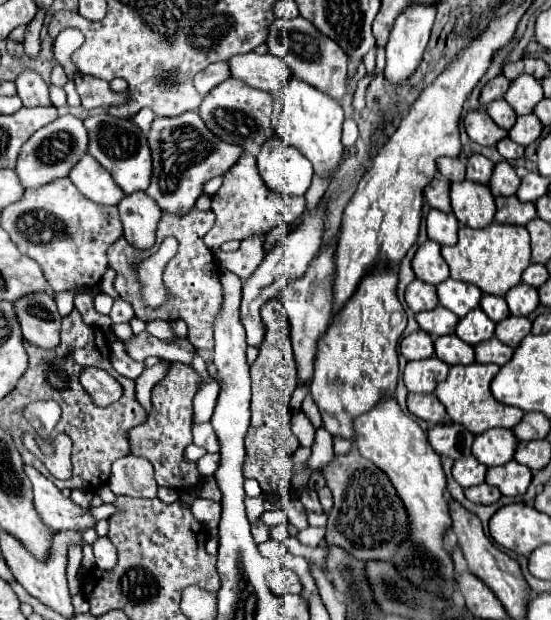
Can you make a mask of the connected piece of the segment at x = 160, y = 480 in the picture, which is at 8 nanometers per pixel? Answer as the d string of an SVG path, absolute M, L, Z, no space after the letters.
M169 363L167 375L153 387L151 393L151 415L149 419L129 431L129 443L133 453L145 457L153 465L153 475L157 485L165 485L171 489L191 489L199 483L199 473L195 463L185 463L183 461L183 451L187 445L193 443L191 435L191 419L193 419L193 395L199 387L201 379L193 371L191 365L185 363Z

